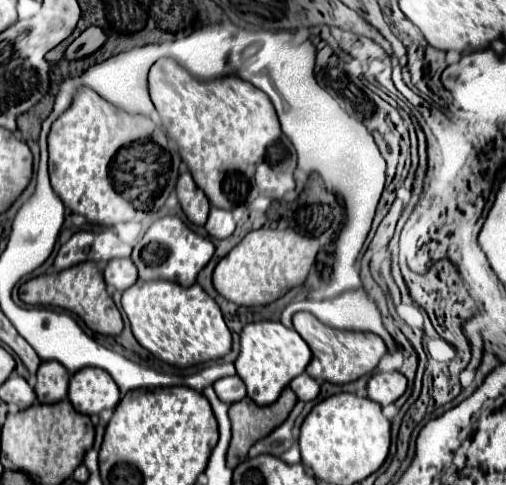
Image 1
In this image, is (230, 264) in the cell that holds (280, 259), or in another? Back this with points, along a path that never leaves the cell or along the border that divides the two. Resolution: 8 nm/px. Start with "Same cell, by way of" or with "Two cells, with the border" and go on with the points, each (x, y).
Same cell, by way of (260, 259)

